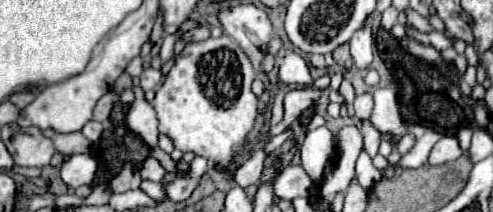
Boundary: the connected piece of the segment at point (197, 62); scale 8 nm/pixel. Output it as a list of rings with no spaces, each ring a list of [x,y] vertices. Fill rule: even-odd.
[[[228,35],[188,43],[170,67],[152,101],[158,113],[158,131],[172,139],[182,153],[192,151],[226,169],[256,119],[258,97],[250,85],[256,71],[244,49]],[[222,63],[222,67],[220,67]]]

